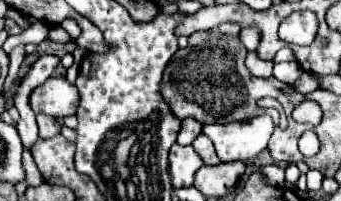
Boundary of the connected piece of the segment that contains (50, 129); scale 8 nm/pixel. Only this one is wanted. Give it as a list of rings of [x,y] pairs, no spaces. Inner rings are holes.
[[[43,113],[37,115],[37,125],[39,125],[39,137],[43,137],[43,139],[49,139],[61,131],[61,125],[57,123],[57,119],[43,115]]]

